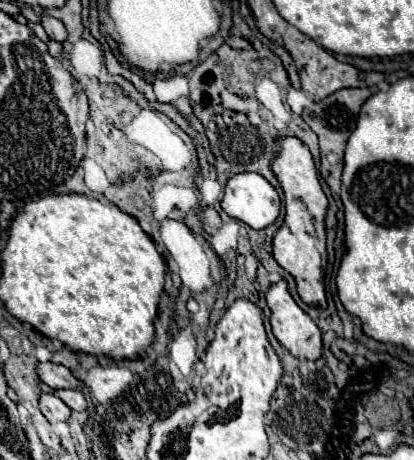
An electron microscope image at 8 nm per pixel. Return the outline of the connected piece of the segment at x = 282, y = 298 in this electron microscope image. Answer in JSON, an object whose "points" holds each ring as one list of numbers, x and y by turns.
{"points":[[285,280,271,284,271,288,265,292,265,300,271,310,271,330,279,344,297,358,317,360,321,356,321,330,295,304,287,292]]}

